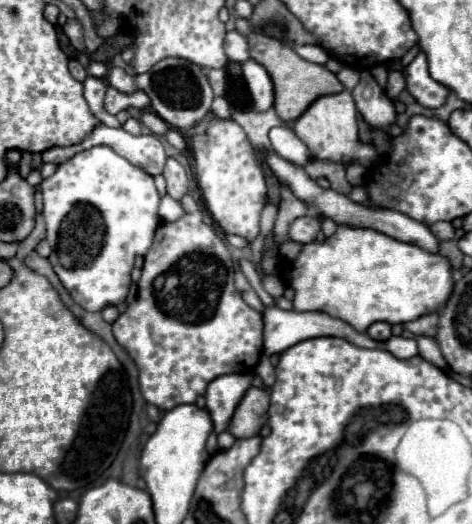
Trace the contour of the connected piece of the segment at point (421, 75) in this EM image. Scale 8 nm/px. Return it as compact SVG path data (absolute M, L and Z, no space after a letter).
M419 52L403 72L407 80L407 90L421 106L439 108L445 102L449 90L431 78L427 68L427 58L423 52Z

